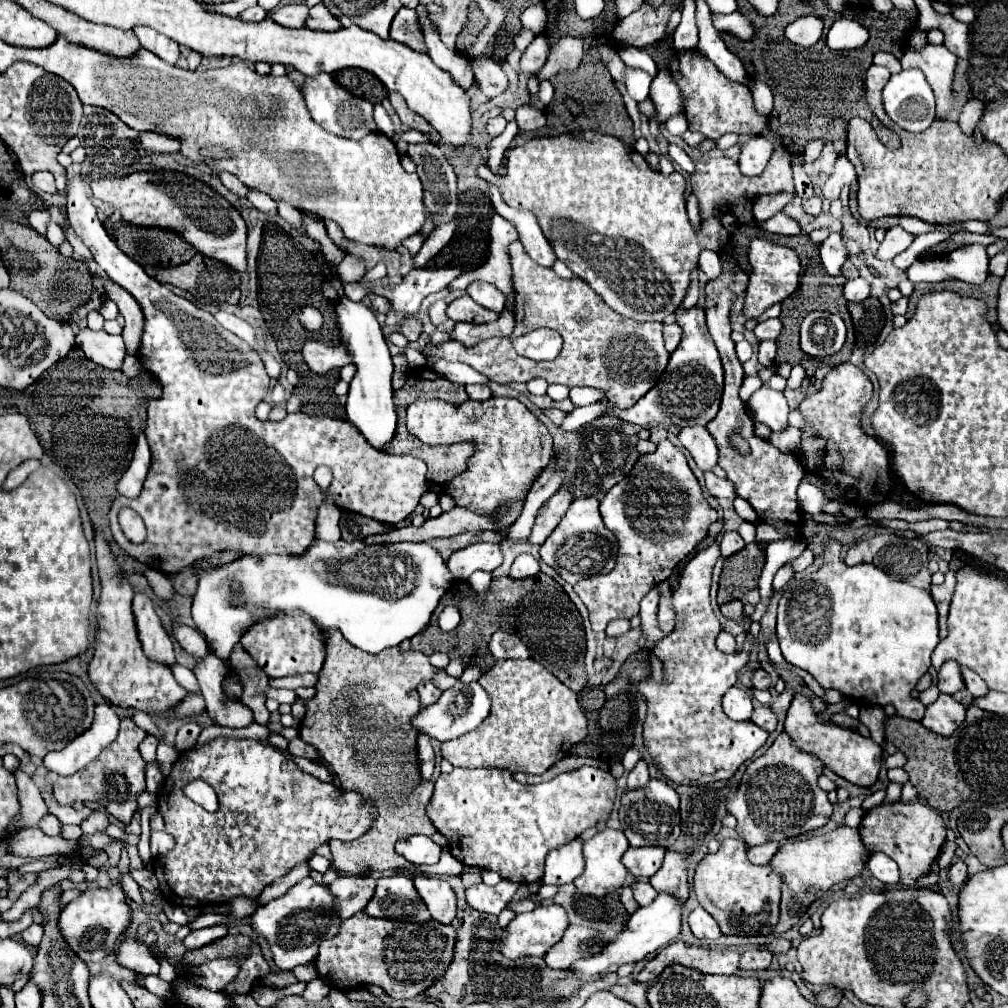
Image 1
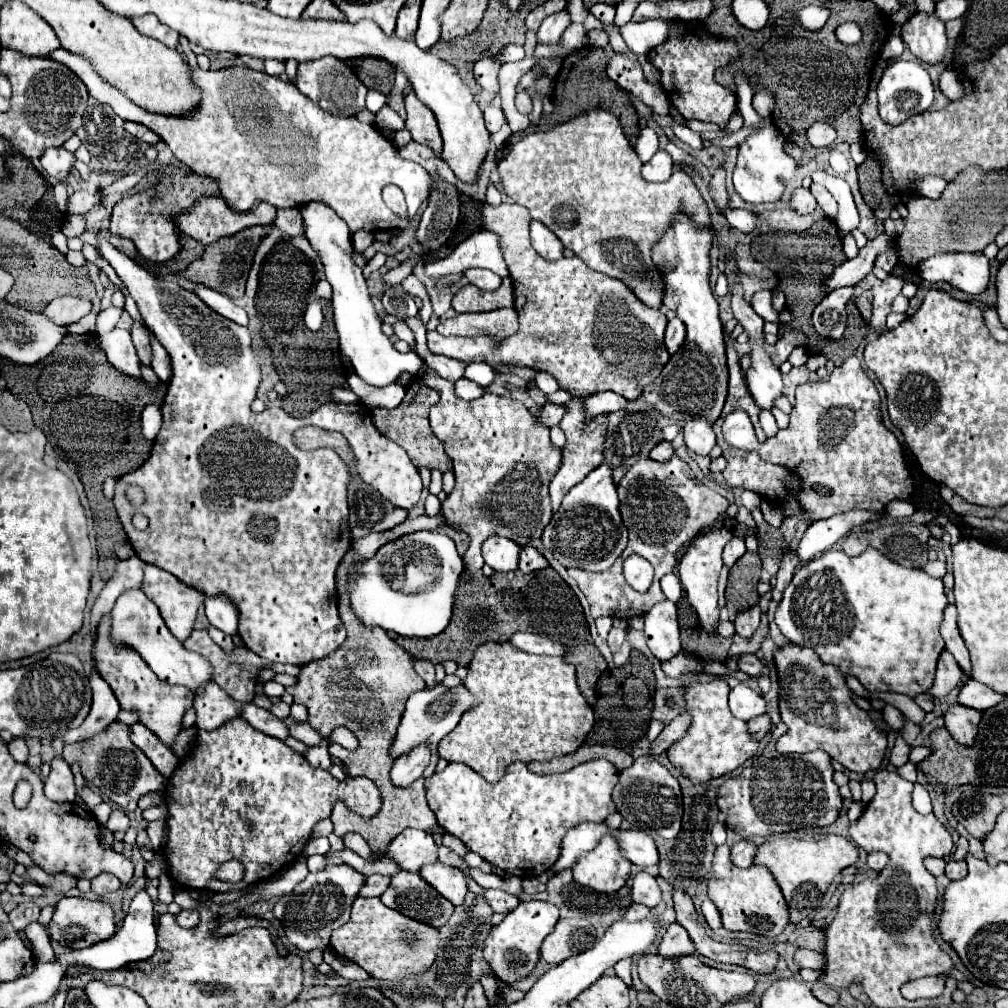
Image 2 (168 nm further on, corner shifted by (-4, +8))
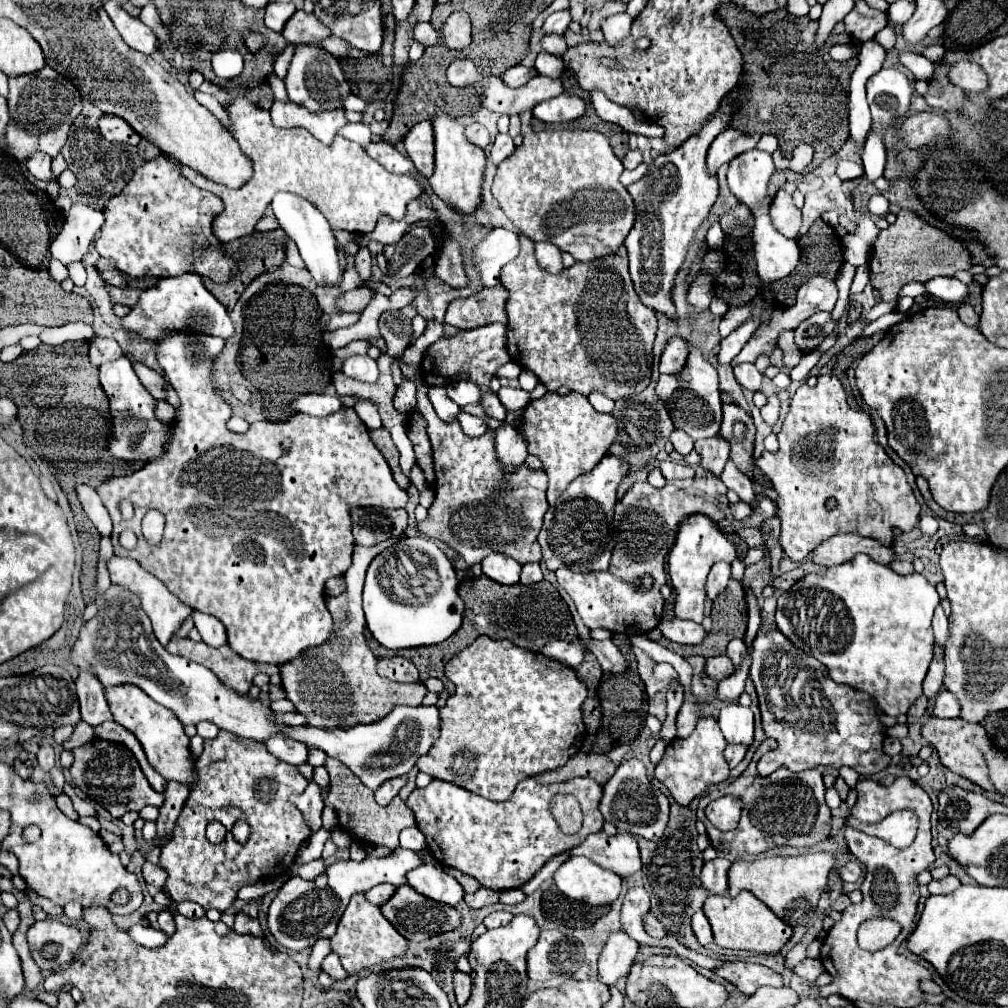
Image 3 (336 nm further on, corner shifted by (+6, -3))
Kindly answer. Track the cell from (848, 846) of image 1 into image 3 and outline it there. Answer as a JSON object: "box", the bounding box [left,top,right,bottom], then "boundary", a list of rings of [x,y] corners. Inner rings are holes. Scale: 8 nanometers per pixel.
{"box":[729,851,837,927],"boundary":[[[811,851],[793,857],[765,857],[755,861],[733,861],[729,869],[729,895],[735,897],[741,889],[747,889],[789,927],[805,927],[815,915],[819,895],[827,885],[829,871],[835,867],[837,857],[831,851]]]}

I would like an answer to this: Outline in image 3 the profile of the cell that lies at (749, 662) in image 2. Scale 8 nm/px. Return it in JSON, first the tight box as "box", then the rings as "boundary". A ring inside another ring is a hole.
{"box":[707,655,735,681],"boundary":[[[727,655],[707,659],[707,675],[709,675],[713,681],[723,681],[723,679],[727,679],[733,671],[735,671],[735,669],[733,669],[733,661],[731,661]]]}

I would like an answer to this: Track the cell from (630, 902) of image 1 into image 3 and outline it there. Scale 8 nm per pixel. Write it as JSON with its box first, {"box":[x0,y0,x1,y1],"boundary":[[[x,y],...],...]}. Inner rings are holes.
{"box":[599,931,639,985],"boundary":[[[625,931],[609,933],[609,939],[599,957],[599,981],[613,985],[619,977],[629,973],[629,967],[637,955],[639,943],[625,935]]]}

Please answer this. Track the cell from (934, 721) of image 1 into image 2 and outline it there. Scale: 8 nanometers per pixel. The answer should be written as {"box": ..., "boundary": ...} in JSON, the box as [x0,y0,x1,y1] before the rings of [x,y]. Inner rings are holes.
{"box":[945,704,981,746],"boundary":[[[953,704],[945,712],[945,728],[963,746],[975,744],[975,738],[979,732],[979,720],[981,720],[979,710],[973,710],[961,704]]]}

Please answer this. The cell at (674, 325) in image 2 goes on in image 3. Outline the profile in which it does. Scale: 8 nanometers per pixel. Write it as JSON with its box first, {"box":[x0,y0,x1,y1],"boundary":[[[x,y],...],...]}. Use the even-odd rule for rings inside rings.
{"box":[659,337,687,373],"boundary":[[[671,337],[661,353],[661,363],[659,363],[659,371],[661,373],[675,373],[681,371],[681,367],[685,365],[687,359],[687,345],[681,337]]]}

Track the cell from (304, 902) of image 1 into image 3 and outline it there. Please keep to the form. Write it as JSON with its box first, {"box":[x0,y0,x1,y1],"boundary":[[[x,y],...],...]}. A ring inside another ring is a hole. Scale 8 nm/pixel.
{"box":[269,847,421,951],"boundary":[[[397,847],[387,857],[367,855],[363,861],[337,861],[329,867],[329,871],[321,873],[313,881],[305,881],[301,877],[291,877],[277,893],[269,907],[269,931],[271,935],[291,951],[303,951],[313,947],[317,939],[331,939],[337,931],[337,923],[355,893],[365,893],[367,889],[379,883],[391,883],[395,887],[407,883],[407,873],[419,867],[421,857],[411,851]]]}

